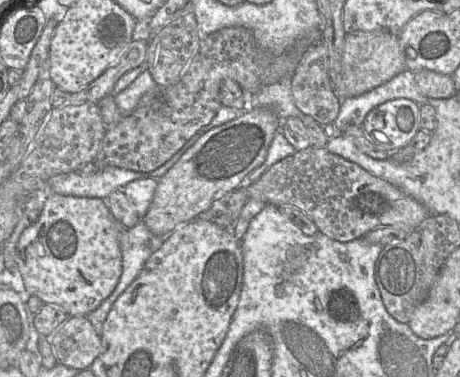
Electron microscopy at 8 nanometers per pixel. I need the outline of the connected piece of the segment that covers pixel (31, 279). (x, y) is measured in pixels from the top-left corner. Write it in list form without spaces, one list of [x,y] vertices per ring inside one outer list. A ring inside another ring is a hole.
[[[54,192],[48,194],[42,212],[37,222],[25,229],[18,242],[18,268],[24,281],[26,291],[30,295],[40,298],[44,304],[57,305],[61,307],[69,317],[88,316],[89,313],[97,309],[100,304],[107,299],[117,286],[122,274],[122,250],[113,223],[114,217],[111,214],[108,203],[104,199],[89,197],[74,197],[60,195]]]

